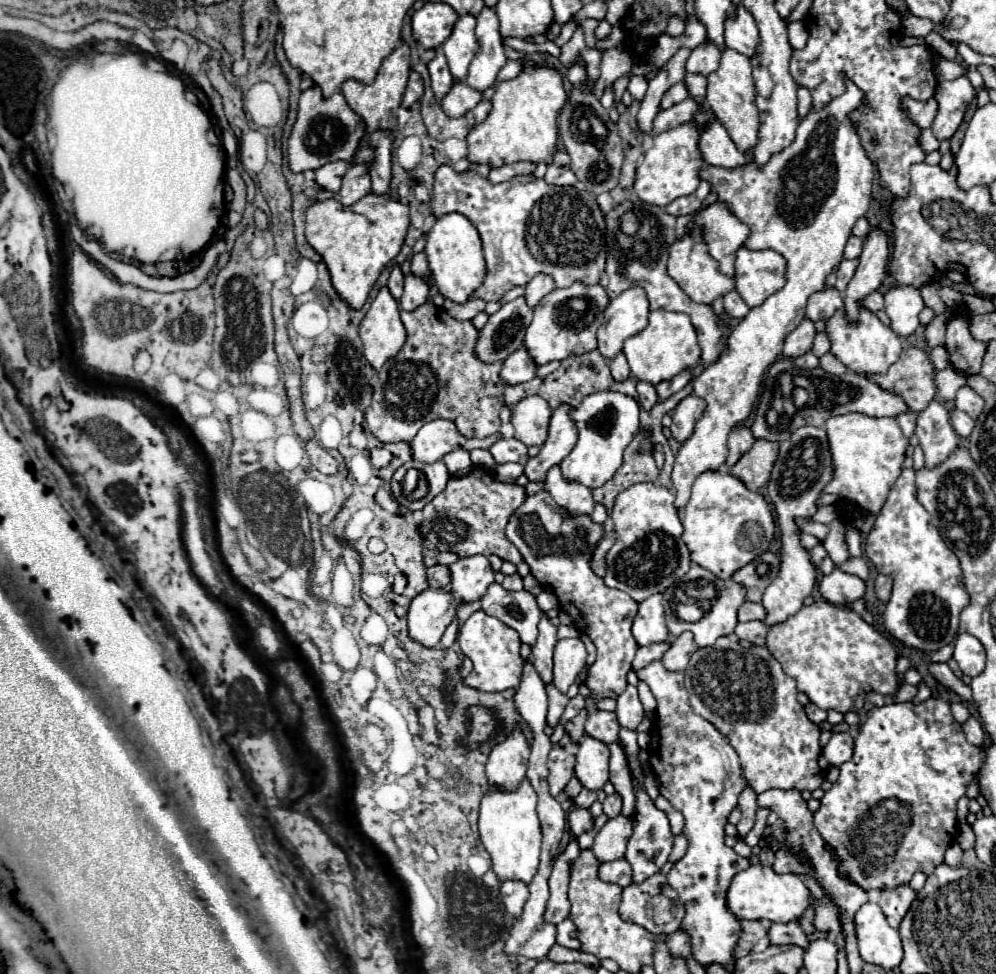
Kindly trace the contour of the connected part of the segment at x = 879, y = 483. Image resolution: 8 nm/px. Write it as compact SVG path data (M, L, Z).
M846 413L830 417L824 423L828 433L828 445L832 455L834 475L824 487L824 493L838 495L838 511L844 521L852 521L852 515L860 509L864 515L880 513L890 487L902 471L908 439L902 435L894 417L870 417L862 413Z

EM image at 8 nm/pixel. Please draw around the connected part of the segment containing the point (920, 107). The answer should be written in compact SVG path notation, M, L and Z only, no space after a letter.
M910 97L902 99L902 109L908 113L908 117L912 119L912 123L918 129L928 129L934 121L934 113L938 111L938 103L934 99L930 101L916 101Z

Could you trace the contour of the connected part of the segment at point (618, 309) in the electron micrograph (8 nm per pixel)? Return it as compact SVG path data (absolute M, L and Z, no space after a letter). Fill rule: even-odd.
M632 287L610 299L604 309L604 323L596 333L600 355L612 361L622 351L622 343L646 327L648 313L650 309L644 289Z

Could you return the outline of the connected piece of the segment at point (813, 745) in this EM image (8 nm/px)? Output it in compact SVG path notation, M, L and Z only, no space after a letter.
M734 635L720 637L712 647L704 647L692 653L690 663L684 671L684 687L690 695L690 705L696 715L710 721L734 747L740 757L740 765L744 771L744 779L756 793L764 793L768 789L798 789L798 791L814 791L824 781L822 769L818 767L820 745L820 729L808 717L804 707L798 703L796 685L792 677L782 673L782 667L774 657L770 657L766 647L738 647L738 639Z

